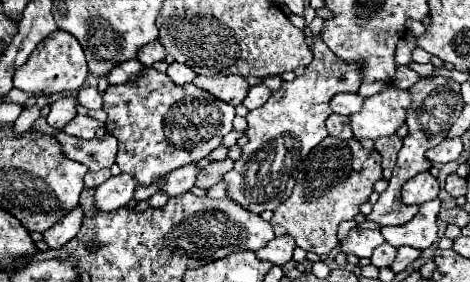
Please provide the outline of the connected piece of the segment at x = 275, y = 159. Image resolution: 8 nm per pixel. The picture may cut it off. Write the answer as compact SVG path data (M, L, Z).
M308 26L304 32L308 38L312 38L314 60L306 68L304 76L298 76L292 82L284 82L280 90L272 92L270 100L262 108L248 112L246 136L250 142L242 148L242 158L236 160L234 168L224 176L230 186L228 198L254 214L274 210L276 204L290 196L304 158L328 136L324 122L332 114L330 100L340 92L356 92L362 84L358 70L360 64L340 60L320 36L312 34Z

